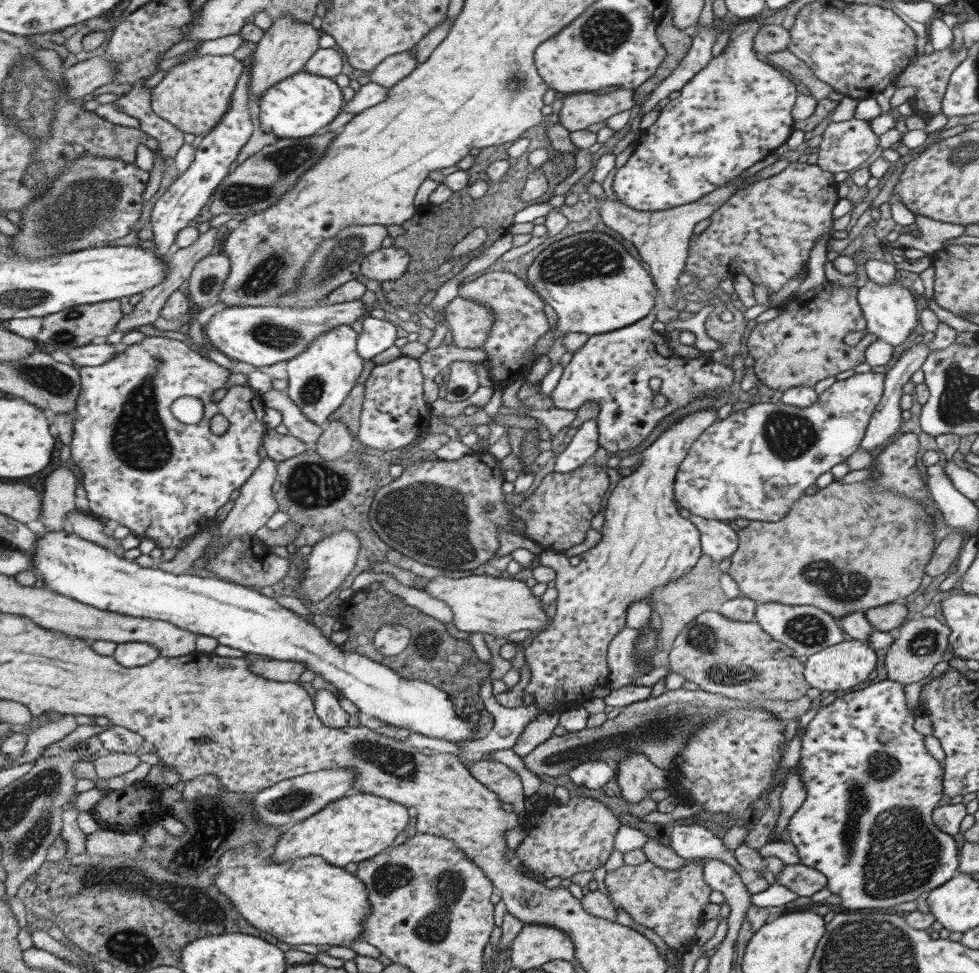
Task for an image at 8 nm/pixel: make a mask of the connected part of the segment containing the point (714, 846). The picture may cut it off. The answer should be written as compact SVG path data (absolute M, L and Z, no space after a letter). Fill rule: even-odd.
M670 825L669 847L682 859L717 859L735 869L739 873L743 867L738 865L734 854L722 845L721 839L716 837L705 827L695 825Z

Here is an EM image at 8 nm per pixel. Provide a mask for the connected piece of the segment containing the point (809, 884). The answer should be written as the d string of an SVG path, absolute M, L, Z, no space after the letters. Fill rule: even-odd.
M784 864L774 879L775 883L788 888L797 896L811 896L817 890L826 888L826 876L818 870L802 864Z

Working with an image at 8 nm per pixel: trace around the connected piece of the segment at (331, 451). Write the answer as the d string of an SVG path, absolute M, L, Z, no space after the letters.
M331 420L323 428L323 433L313 445L315 453L321 455L321 459L333 460L343 457L350 448L352 438L349 430L338 420Z

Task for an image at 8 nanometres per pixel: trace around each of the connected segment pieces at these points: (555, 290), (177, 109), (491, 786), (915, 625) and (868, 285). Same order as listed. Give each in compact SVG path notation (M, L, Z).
M579 232L549 244L532 260L525 274L526 282L557 315L554 329L548 329L536 340L534 356L540 357L550 350L550 346L564 332L598 335L623 328L641 320L652 312L658 304L659 297L651 276L639 262L629 254L619 242L599 232Z
M204 54L178 62L164 72L163 79L151 88L151 110L181 132L207 134L218 124L230 105L235 83L244 68L232 55Z
M485 758L470 764L463 764L475 780L478 780L487 790L494 792L498 799L513 806L516 815L523 811L523 789L521 781L506 765L497 761L487 761Z
M918 614L905 621L897 628L898 636L885 649L884 664L887 679L901 684L911 684L919 682L925 678L937 662L941 662L941 656L948 645L948 634L950 633L947 625L942 624L939 616L923 616Z
M896 279L890 284L875 284L869 280L866 281L863 286L856 288L856 301L865 319L866 331L895 347L896 351L899 344L903 344L917 326L917 310L913 295Z

